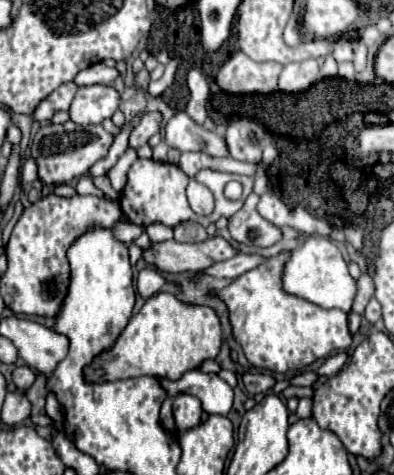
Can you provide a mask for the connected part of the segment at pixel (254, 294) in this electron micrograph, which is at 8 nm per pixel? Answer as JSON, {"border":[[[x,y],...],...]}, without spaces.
{"border":[[[288,252],[268,258],[256,270],[236,278],[230,286],[216,292],[228,308],[234,340],[242,346],[246,360],[254,368],[268,368],[272,372],[300,372],[318,360],[326,360],[338,350],[352,344],[348,330],[348,314],[342,310],[324,310],[304,298],[284,294],[280,286],[280,270]]]}

